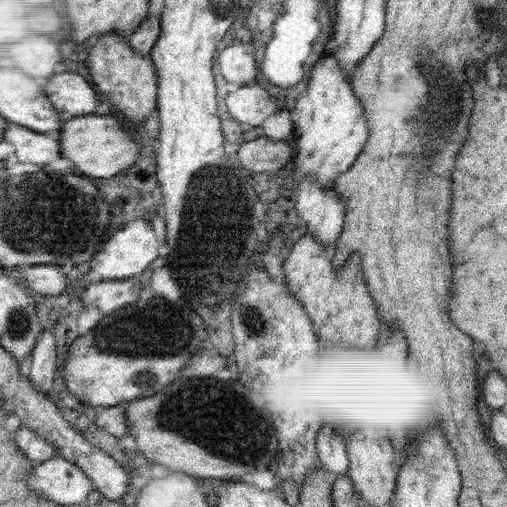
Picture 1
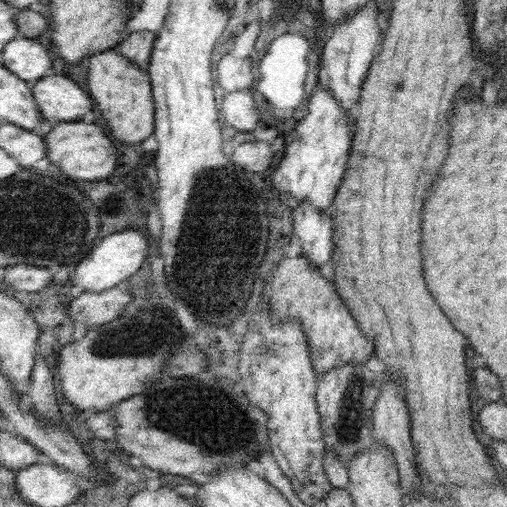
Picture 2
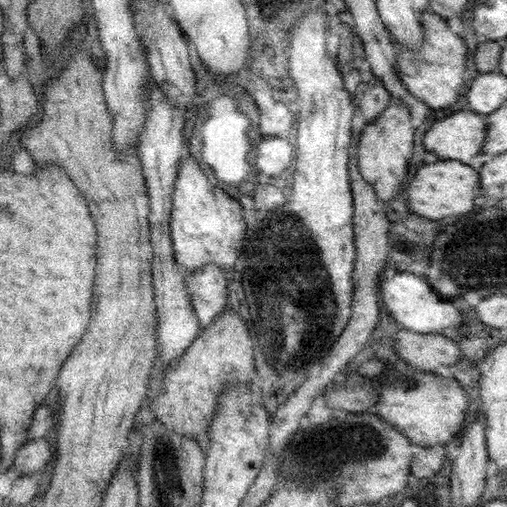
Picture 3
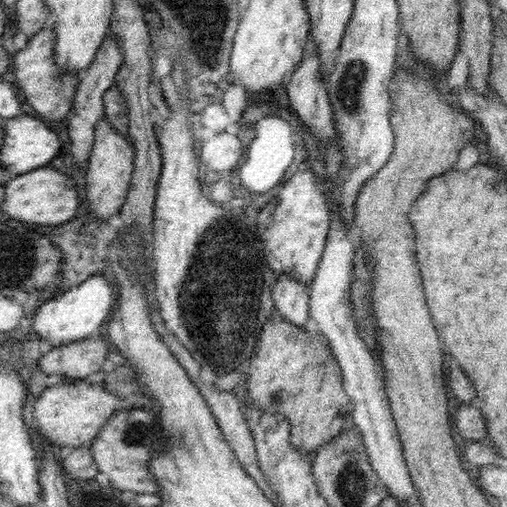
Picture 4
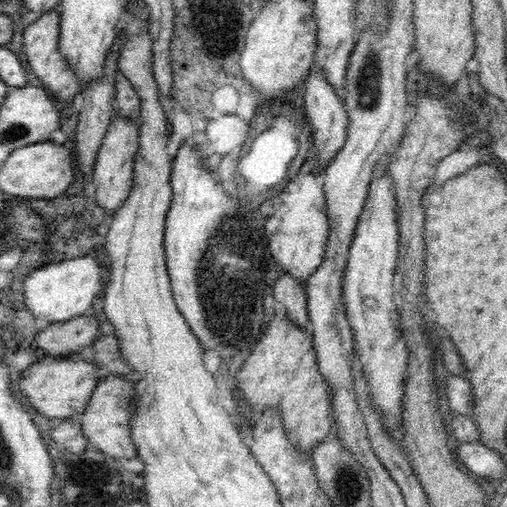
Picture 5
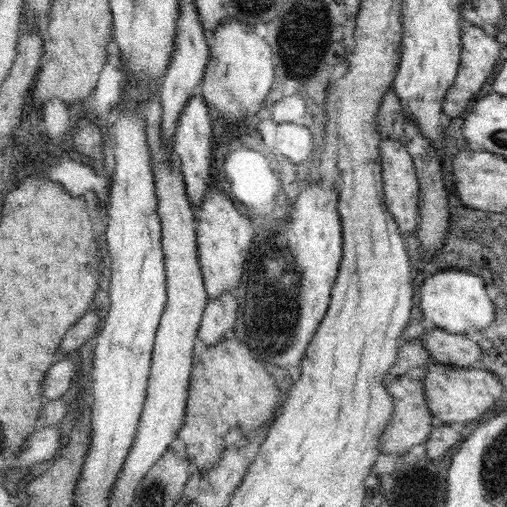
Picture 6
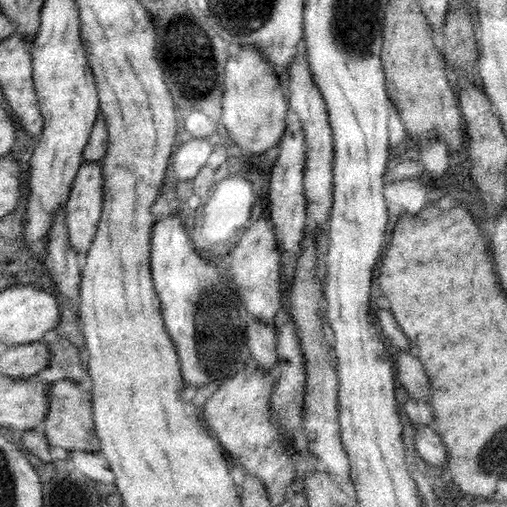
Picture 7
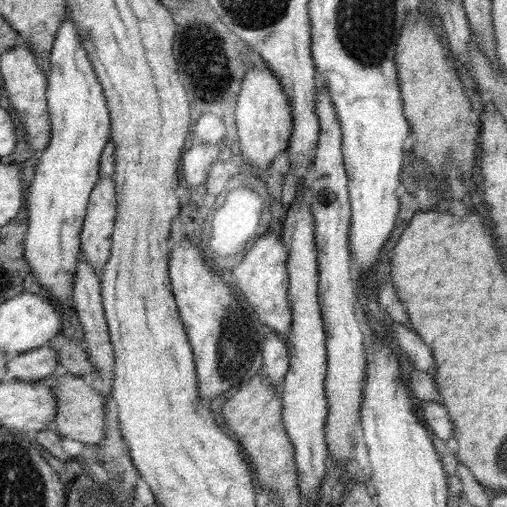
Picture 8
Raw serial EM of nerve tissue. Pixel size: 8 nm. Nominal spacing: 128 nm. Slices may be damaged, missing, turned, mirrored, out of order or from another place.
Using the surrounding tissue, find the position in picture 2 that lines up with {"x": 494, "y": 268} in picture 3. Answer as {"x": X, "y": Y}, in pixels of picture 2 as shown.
{"x": 17, "y": 237}

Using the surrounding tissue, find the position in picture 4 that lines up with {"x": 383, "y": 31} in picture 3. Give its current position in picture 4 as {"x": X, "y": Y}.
{"x": 108, "y": 26}

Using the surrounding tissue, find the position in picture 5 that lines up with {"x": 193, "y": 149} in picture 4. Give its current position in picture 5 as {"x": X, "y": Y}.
{"x": 206, "y": 121}

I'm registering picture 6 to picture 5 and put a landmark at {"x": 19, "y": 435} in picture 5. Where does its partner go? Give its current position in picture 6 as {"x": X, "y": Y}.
{"x": 486, "y": 438}

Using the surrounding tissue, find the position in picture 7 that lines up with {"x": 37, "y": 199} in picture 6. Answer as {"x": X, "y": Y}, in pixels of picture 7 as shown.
{"x": 453, "y": 211}

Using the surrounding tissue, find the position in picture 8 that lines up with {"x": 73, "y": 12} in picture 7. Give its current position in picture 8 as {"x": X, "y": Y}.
{"x": 85, "y": 8}

